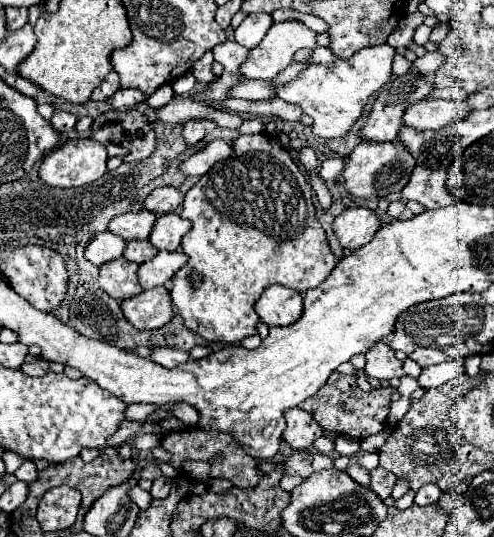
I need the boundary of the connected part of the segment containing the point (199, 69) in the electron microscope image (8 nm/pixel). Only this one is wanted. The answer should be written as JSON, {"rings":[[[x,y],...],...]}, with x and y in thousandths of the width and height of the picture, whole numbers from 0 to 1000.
{"rings":[[[415,97],[403,112],[399,112],[399,119],[391,123],[391,142],[403,149],[403,153],[427,153],[435,142],[431,142],[431,134],[427,134],[427,119],[431,119],[431,101],[427,97]]]}

